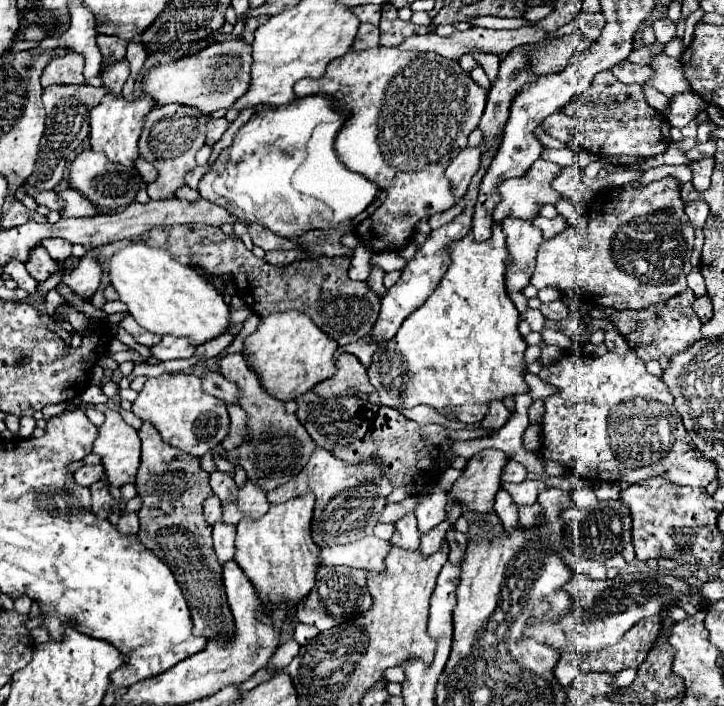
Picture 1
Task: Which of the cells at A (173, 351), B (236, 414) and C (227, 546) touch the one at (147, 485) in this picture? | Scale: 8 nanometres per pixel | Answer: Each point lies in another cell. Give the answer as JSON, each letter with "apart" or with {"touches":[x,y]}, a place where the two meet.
{"A":"apart","B":"apart","C":{"touches":[213,548]}}

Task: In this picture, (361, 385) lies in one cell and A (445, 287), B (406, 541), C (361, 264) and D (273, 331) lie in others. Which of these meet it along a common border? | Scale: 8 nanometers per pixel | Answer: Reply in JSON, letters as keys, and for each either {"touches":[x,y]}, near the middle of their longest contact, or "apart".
{"A":{"touches":[373,385]},"B":"apart","C":"apart","D":{"touches":[326,377]}}

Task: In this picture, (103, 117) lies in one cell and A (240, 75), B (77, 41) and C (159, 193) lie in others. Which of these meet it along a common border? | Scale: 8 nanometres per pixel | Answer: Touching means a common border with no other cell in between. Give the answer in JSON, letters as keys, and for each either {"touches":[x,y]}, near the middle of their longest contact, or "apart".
{"A":{"touches":[149,95]},"B":"apart","C":{"touches":[141,129]}}

